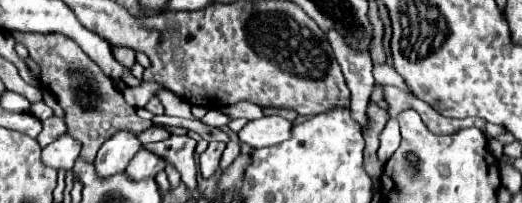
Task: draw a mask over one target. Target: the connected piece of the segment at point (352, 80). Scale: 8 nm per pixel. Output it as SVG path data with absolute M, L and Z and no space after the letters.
M327 32L329 44L335 52L335 58L343 70L343 76L347 80L347 86L351 90L351 116L365 126L367 124L367 116L365 116L365 108L373 90L373 64L371 64L371 56L367 52L355 52L353 48L349 48L345 44L345 40L335 32Z

